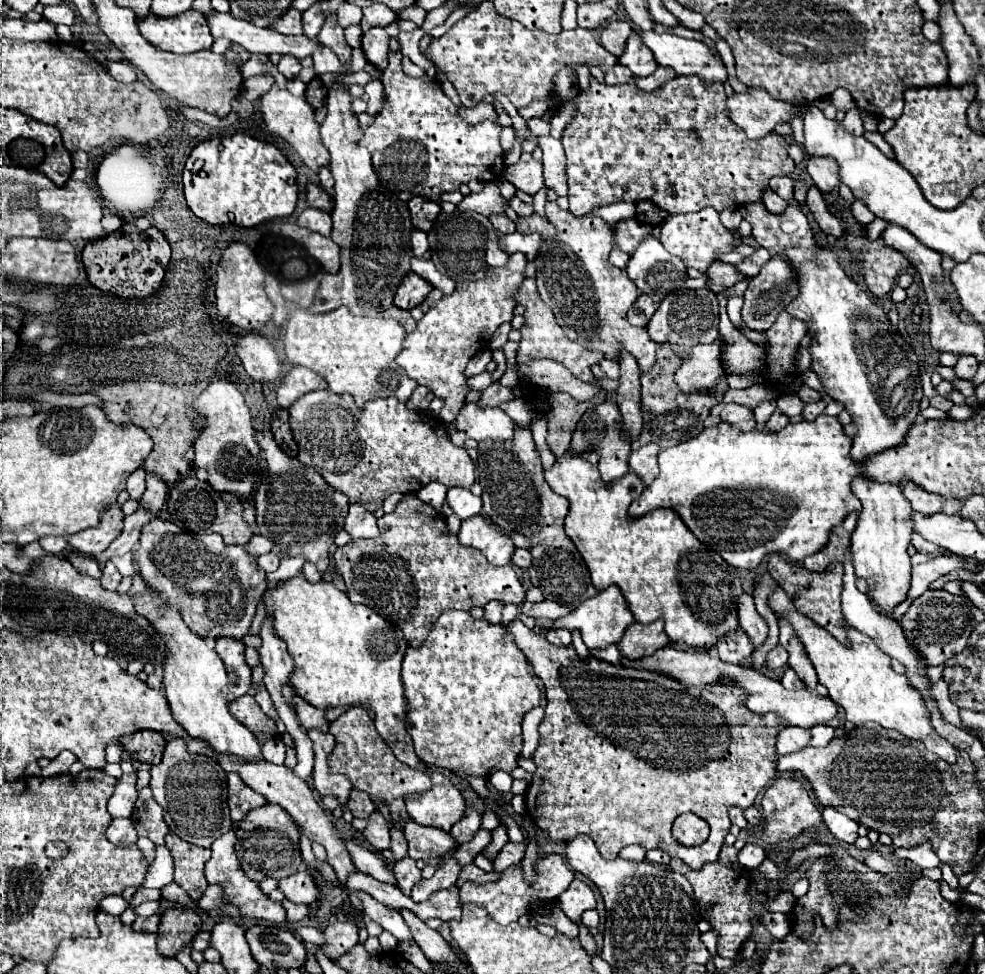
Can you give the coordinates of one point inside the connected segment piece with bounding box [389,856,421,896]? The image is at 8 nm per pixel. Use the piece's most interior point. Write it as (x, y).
(406, 873)

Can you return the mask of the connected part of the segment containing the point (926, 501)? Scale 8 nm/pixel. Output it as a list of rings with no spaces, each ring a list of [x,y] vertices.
[[[905,482],[901,486],[905,498],[913,504],[913,510],[923,514],[923,516],[933,516],[937,512],[943,512],[943,514],[957,514],[959,508],[961,508],[961,502],[959,500],[945,500],[943,496],[937,496],[937,494],[931,494],[931,492],[925,492],[923,488],[919,488],[917,484],[913,482]]]

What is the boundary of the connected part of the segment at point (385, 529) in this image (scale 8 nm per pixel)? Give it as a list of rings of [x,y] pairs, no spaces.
[[[405,494],[397,504],[397,510],[379,518],[379,538],[373,540],[351,540],[349,544],[335,550],[335,566],[347,584],[347,596],[353,604],[365,604],[381,614],[391,624],[399,626],[409,642],[417,648],[425,642],[433,622],[451,608],[469,610],[473,606],[485,606],[491,600],[503,604],[521,604],[525,590],[513,570],[513,566],[493,566],[479,550],[461,546],[457,536],[449,532],[443,516],[427,502],[419,500],[417,494]]]

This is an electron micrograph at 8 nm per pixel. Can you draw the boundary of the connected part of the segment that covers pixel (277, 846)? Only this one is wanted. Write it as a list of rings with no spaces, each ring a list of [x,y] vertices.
[[[265,804],[253,808],[241,822],[235,824],[235,834],[237,834],[235,854],[245,874],[255,882],[261,882],[265,878],[281,880],[285,876],[295,874],[303,864],[299,850],[299,828],[293,822],[293,818],[289,818],[289,814],[281,810],[281,806]]]

